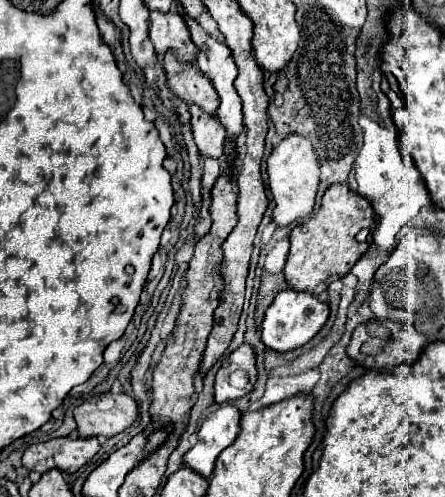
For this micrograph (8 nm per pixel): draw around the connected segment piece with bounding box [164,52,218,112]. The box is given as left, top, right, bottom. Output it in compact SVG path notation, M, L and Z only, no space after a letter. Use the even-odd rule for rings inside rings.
M166 52L164 70L168 76L168 86L172 92L182 98L184 102L196 102L206 112L216 112L218 108L218 94L208 76L196 64L180 62L174 52Z

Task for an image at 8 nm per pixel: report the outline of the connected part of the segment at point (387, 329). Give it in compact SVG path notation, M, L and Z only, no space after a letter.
M368 320L364 324L360 324L354 334L352 334L352 340L346 348L346 354L348 358L358 366L362 368L374 368L374 370L390 370L398 364L402 364L402 360L406 362L414 362L422 350L422 346L426 344L426 336L424 334L418 334L410 324L400 324L400 322L394 322L394 320Z

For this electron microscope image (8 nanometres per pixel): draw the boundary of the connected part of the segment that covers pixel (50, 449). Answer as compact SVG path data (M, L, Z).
M54 438L42 444L30 446L24 456L22 464L28 470L36 470L40 474L46 474L54 468L62 472L78 472L96 452L100 450L100 444L96 438Z

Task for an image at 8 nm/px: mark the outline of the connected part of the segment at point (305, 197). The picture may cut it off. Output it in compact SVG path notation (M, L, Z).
M290 134L282 138L268 156L268 176L270 176L270 190L276 202L274 206L276 226L292 224L312 212L320 182L320 164L318 154L308 138L304 138L302 134Z

